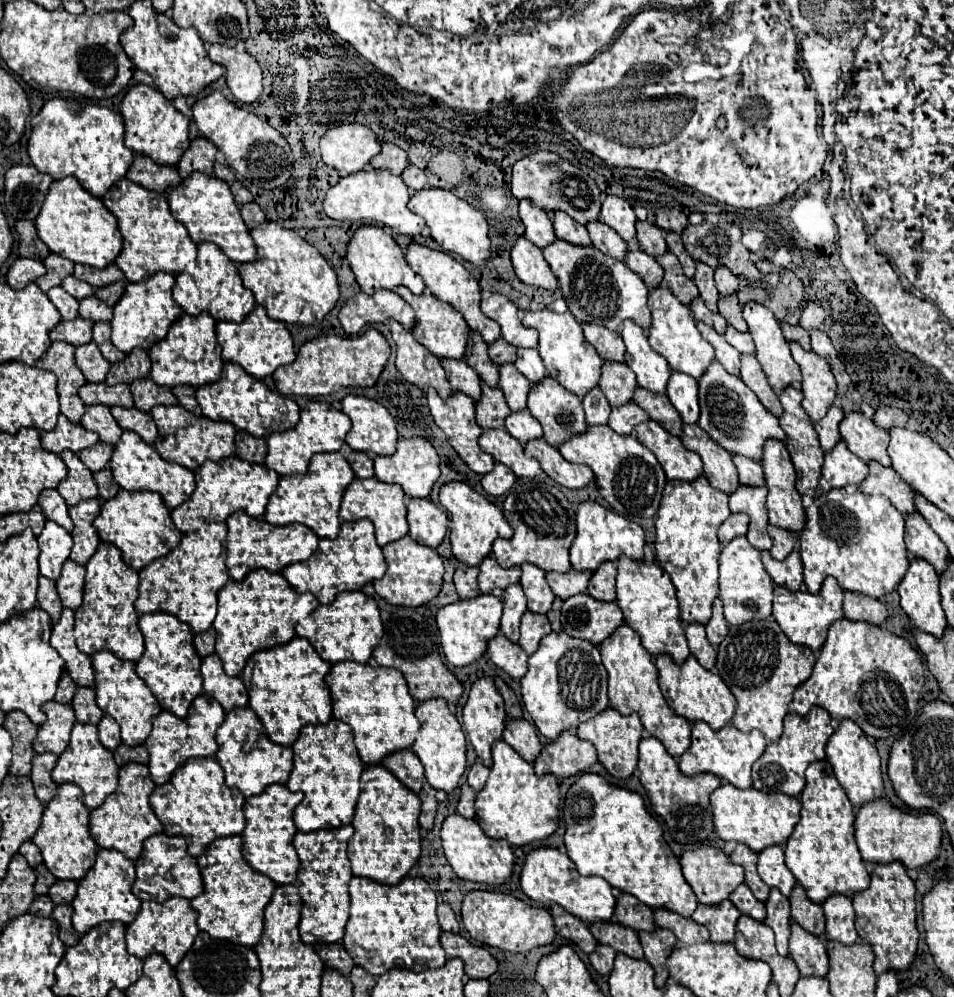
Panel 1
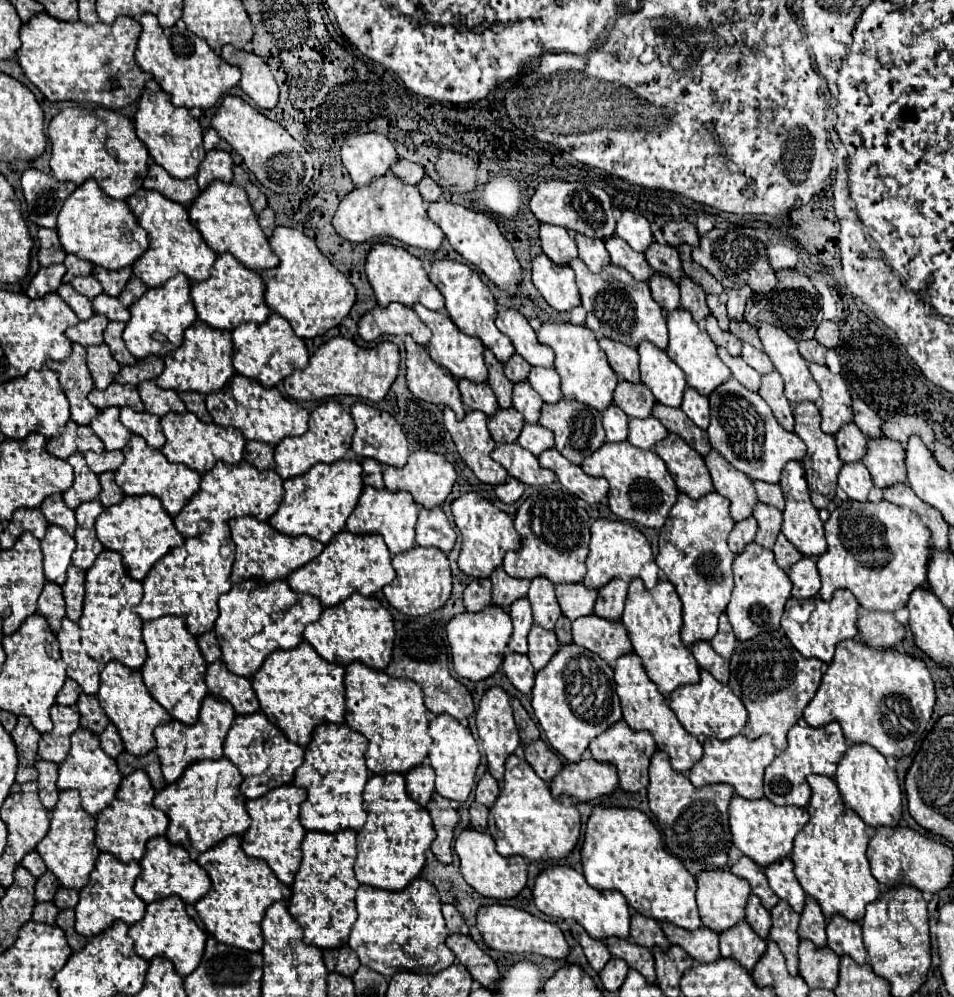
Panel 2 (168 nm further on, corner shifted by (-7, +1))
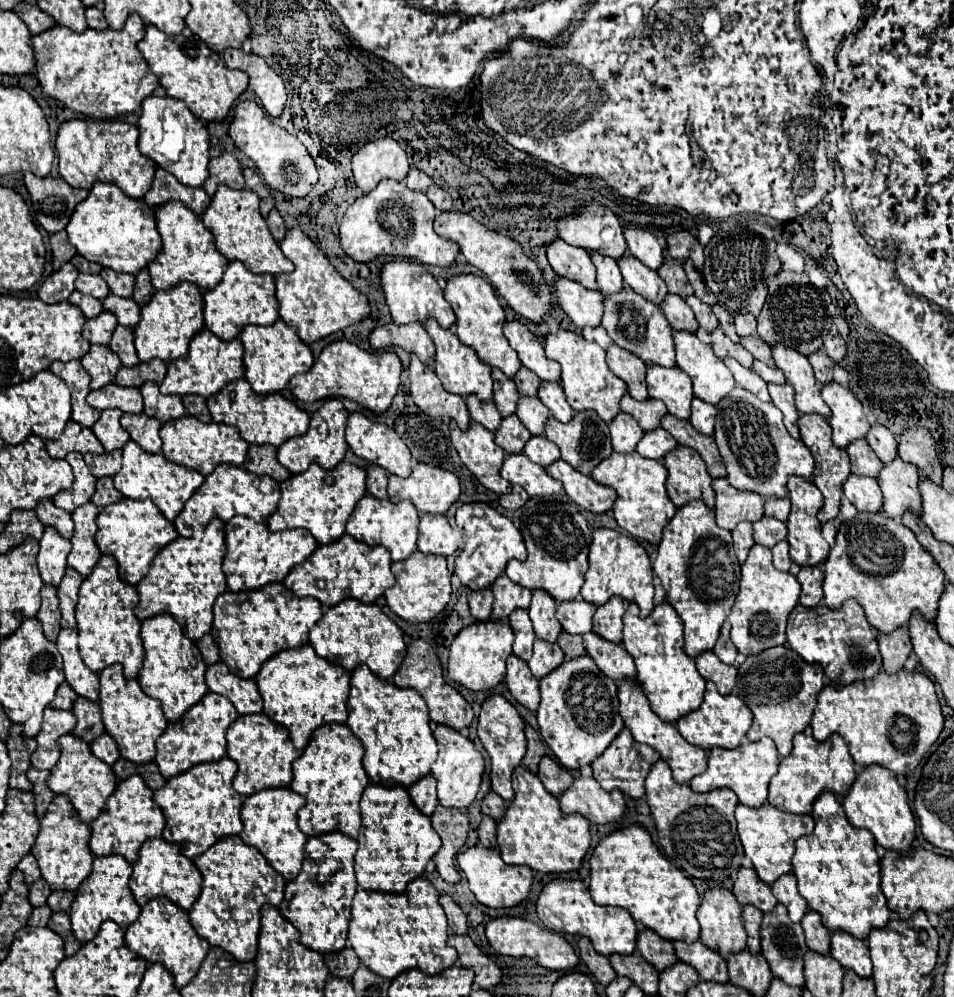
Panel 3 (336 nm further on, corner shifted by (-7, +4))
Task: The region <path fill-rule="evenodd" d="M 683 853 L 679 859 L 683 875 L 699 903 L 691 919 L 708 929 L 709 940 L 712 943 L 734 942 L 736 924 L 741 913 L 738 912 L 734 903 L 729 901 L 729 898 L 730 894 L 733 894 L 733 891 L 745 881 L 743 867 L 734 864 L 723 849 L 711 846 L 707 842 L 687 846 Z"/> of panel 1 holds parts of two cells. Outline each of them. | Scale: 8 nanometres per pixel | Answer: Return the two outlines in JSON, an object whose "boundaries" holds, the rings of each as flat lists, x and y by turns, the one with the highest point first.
{"boundaries":[[[705,842,687,846,683,853,679,859,683,875,702,906,715,906,729,900,730,894,745,881,743,867,734,864,719,847]],[[724,900,715,906,698,904,691,919,708,929,712,943,732,943,735,941,736,924,740,916,734,903]]]}

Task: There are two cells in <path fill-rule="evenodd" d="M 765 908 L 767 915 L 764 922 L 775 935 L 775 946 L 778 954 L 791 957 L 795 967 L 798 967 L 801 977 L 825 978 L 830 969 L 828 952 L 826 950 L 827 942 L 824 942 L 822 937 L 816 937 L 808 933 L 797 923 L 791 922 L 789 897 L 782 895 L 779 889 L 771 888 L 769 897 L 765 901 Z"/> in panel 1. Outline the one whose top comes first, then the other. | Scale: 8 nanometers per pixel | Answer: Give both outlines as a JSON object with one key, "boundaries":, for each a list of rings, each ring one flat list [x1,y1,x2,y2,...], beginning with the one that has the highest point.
{"boundaries":[[[771,888,765,901,767,911,766,922,775,935,775,946,778,954,789,956,789,937,791,935,791,905,789,897,780,893,779,889]],[[791,922,789,957,798,967,801,977,825,978,830,969,826,945,822,937,816,937]]]}

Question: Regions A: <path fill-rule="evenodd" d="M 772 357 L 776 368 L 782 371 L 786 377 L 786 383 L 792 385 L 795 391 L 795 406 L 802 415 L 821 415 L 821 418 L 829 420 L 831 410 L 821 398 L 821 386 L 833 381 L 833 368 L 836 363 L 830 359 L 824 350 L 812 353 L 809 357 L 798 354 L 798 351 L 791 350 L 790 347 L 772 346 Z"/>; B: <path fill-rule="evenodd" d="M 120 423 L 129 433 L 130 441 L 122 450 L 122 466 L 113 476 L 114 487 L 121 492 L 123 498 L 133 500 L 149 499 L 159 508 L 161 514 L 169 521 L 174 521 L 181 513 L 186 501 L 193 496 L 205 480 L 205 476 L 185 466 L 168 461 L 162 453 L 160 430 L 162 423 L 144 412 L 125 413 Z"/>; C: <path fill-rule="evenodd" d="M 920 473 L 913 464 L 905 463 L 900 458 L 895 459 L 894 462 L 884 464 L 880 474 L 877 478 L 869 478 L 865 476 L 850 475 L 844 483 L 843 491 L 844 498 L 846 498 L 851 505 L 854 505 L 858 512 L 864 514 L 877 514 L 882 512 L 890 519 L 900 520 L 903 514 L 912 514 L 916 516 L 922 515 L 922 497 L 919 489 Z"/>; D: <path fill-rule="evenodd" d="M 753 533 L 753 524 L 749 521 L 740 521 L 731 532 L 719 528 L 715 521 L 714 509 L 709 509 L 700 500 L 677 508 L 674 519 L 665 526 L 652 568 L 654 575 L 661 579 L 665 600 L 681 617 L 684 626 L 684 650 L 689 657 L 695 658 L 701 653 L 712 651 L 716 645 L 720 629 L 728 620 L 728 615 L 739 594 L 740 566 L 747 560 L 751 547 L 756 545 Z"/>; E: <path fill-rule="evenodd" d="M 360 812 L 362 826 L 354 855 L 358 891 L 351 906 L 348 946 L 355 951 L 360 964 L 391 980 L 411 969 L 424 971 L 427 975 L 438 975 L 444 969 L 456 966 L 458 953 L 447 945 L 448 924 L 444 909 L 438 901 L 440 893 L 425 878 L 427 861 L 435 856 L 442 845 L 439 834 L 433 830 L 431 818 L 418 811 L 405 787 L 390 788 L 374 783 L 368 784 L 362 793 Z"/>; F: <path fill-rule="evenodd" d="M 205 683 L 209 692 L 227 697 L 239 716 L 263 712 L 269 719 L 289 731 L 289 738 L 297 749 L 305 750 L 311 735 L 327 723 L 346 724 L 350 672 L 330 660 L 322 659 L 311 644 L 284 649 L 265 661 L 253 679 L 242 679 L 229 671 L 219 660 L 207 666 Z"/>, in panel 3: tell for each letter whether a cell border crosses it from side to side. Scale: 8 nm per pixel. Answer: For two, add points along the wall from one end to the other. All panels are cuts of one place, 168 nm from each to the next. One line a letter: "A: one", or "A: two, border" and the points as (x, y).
A: two, border (808, 358), (814, 377), (820, 386)
B: two, border (130, 440), (148, 452), (161, 452)
C: two, border (876, 478), (882, 495), (882, 511)
D: two, border (730, 532), (734, 555), (740, 564)
E: two, border (424, 877), (414, 878), (402, 892), (386, 893), (378, 890), (358, 888)
F: two, border (254, 678), (254, 683), (262, 699), (262, 711)

